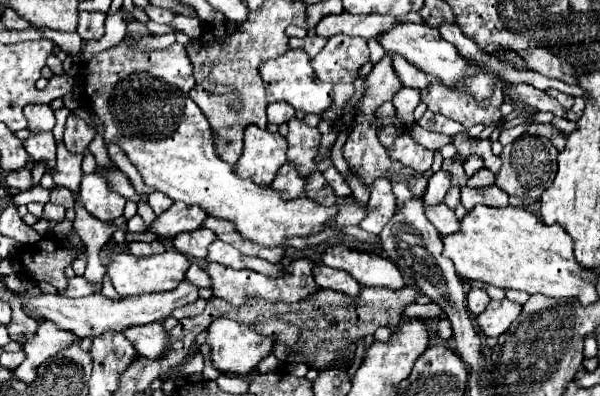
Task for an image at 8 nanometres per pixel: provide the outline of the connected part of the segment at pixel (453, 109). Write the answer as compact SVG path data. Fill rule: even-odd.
M501 81L495 85L493 95L485 101L475 101L467 91L463 89L453 89L443 83L431 83L427 89L421 91L421 101L433 111L441 113L465 127L471 125L493 125L501 123L501 111L499 107L503 105L503 85Z

